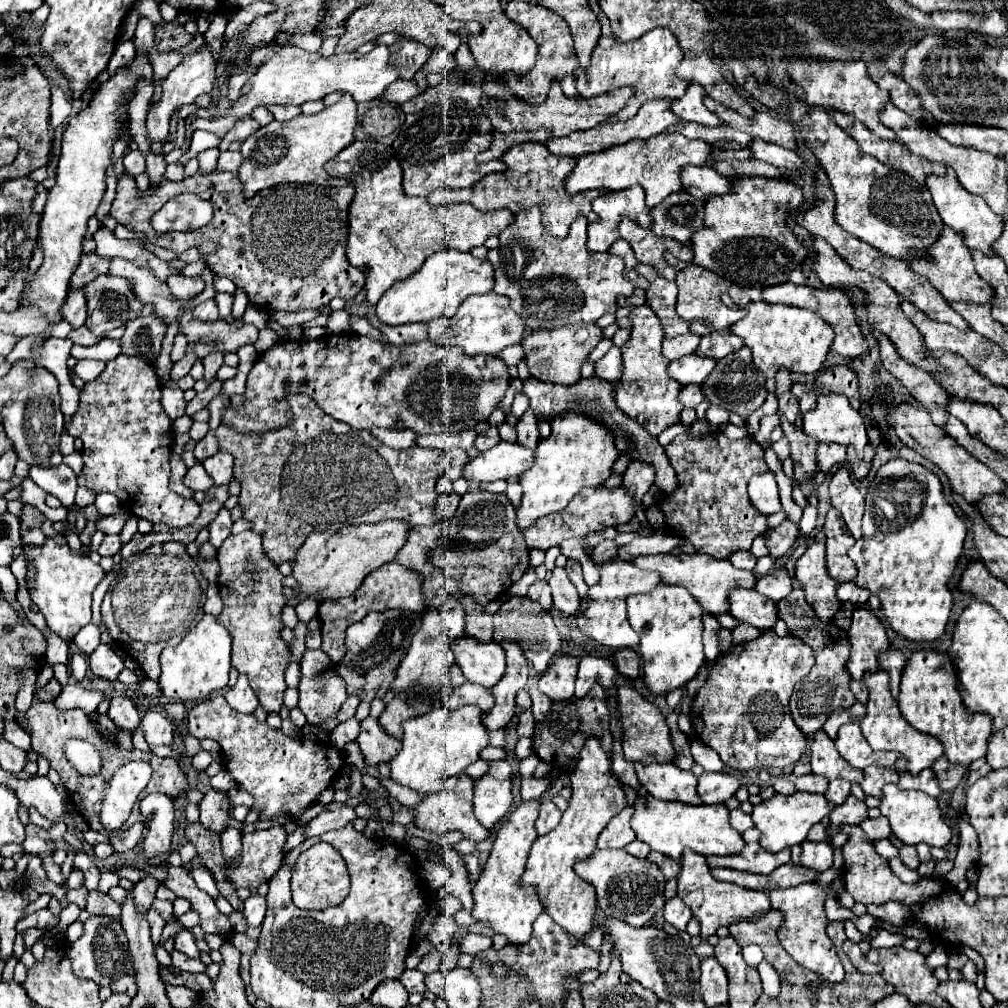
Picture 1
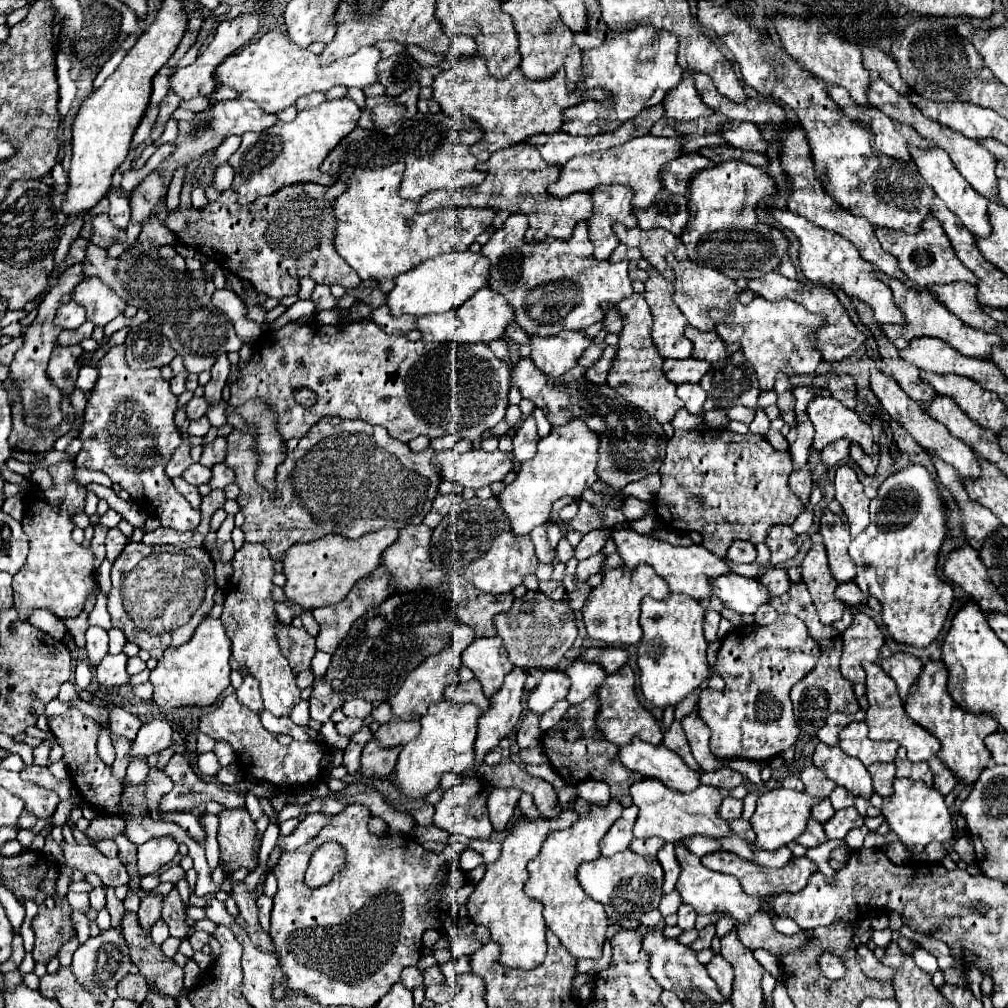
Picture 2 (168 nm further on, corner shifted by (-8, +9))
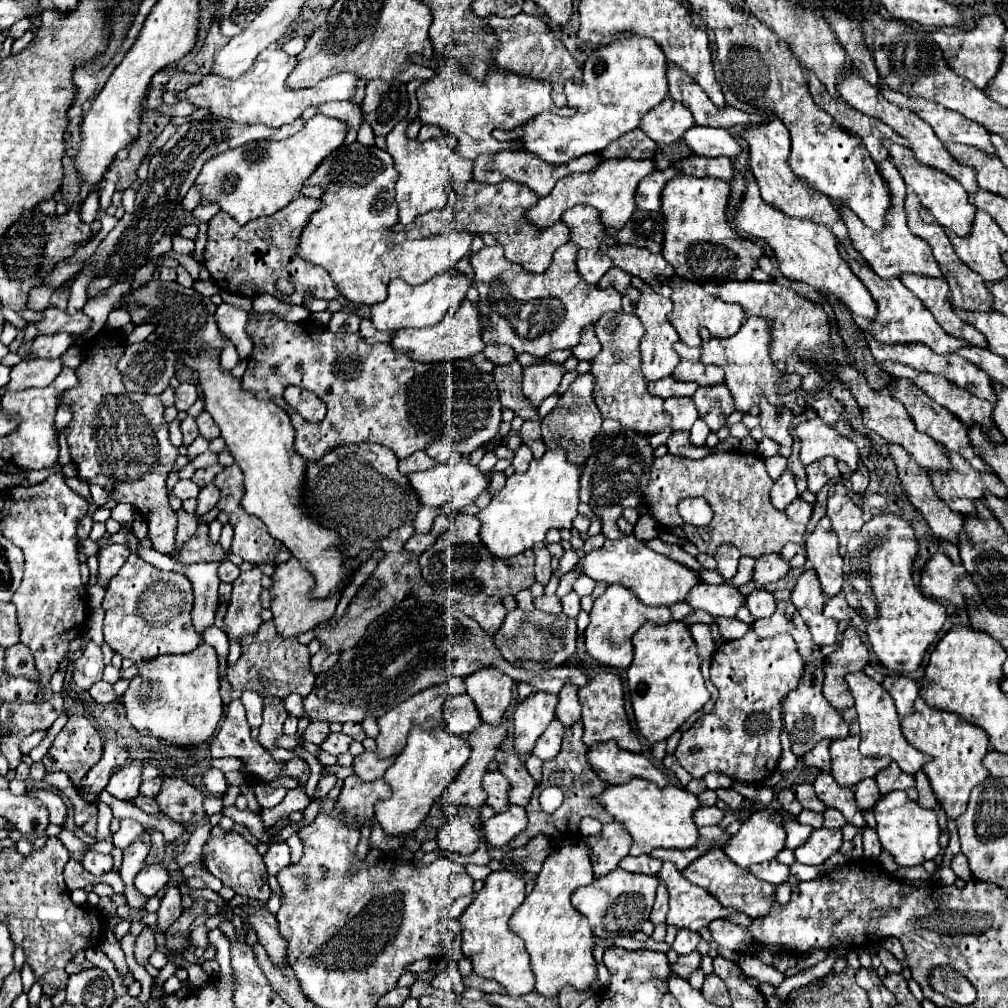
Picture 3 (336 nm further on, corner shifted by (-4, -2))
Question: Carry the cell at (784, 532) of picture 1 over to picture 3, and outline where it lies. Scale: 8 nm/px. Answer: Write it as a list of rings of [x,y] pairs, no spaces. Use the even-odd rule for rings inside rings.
[[[767,554],[763,558],[757,558],[755,570],[753,570],[753,582],[757,588],[767,588],[771,582],[777,582],[789,572],[789,564],[781,560],[779,554]]]

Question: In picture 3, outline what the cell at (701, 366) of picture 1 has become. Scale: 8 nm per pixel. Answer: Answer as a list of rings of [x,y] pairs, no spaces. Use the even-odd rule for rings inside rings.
[[[671,376],[661,378],[659,382],[649,382],[647,384],[649,394],[669,398],[669,396],[693,396],[697,386],[693,382],[675,382]]]

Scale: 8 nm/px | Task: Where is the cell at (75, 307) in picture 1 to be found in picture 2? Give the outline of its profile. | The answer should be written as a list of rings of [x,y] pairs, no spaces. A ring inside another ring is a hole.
[[[69,301],[69,303],[65,303],[57,309],[57,315],[55,315],[55,325],[57,327],[77,329],[83,323],[85,323],[85,307],[83,305],[79,305],[75,301]]]

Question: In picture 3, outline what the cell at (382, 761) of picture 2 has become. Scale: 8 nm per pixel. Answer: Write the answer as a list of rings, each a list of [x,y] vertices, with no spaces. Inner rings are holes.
[[[355,774],[345,778],[345,786],[335,802],[335,810],[339,814],[347,814],[353,820],[371,820],[373,818],[373,806],[379,800],[387,800],[391,796],[391,788],[385,784],[385,780],[375,782],[359,782]]]

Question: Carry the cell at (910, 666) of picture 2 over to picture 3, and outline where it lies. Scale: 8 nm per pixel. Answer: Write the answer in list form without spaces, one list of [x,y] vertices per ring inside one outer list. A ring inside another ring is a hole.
[[[893,674],[893,676],[887,676],[883,680],[883,688],[891,694],[891,698],[895,700],[895,708],[897,708],[897,714],[903,718],[907,714],[913,712],[913,704],[919,696],[919,686],[907,678],[907,676],[899,676],[899,674]]]

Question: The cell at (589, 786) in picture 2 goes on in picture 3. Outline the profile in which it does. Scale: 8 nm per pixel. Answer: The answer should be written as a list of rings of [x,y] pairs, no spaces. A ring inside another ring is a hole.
[[[611,822],[605,824],[599,834],[587,836],[585,844],[591,852],[593,874],[599,878],[613,872],[619,860],[629,854],[631,836],[627,834],[627,830],[623,830],[623,826],[615,826],[615,822]]]

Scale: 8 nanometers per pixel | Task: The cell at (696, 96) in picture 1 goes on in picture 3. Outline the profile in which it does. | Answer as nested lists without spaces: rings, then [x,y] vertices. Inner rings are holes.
[[[665,98],[641,118],[639,128],[657,144],[675,144],[693,124],[691,114],[687,114],[683,106],[671,102],[671,98]]]

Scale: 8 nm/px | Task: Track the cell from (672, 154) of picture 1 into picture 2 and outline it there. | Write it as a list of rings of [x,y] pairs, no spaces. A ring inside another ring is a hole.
[[[643,135],[635,137],[623,145],[595,151],[589,155],[575,155],[561,167],[559,181],[549,187],[555,197],[569,197],[571,193],[579,191],[591,191],[599,185],[611,185],[611,183],[623,183],[633,187],[635,191],[635,207],[637,209],[649,209],[653,205],[655,195],[665,187],[661,179],[661,167],[669,163],[671,159],[677,159],[683,155],[685,139],[683,137],[655,137],[655,135]]]

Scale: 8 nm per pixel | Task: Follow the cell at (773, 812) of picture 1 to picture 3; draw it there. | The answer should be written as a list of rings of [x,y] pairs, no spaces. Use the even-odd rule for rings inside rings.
[[[763,808],[751,814],[735,836],[723,846],[731,862],[747,870],[751,864],[773,860],[785,848],[783,818],[773,808]]]

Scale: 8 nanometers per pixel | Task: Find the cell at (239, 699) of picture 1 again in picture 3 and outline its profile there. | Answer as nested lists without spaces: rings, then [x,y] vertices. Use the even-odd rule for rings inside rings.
[[[245,690],[241,696],[241,702],[247,710],[247,720],[251,728],[259,728],[261,726],[261,714],[263,714],[263,698],[255,692]]]

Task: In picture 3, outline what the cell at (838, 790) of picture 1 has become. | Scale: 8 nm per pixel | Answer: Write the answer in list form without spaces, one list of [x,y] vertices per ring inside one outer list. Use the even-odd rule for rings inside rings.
[[[827,808],[827,810],[823,812],[823,816],[825,816],[823,828],[829,828],[829,830],[841,830],[841,828],[847,824],[847,820],[843,818],[843,814],[839,814],[837,810]]]

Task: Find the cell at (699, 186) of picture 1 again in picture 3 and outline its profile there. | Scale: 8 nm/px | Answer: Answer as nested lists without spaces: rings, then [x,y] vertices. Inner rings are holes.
[[[669,166],[667,170],[655,170],[653,174],[645,176],[639,182],[639,188],[635,192],[635,204],[637,204],[637,208],[647,210],[647,212],[659,210],[661,208],[661,190],[663,190],[663,186],[671,178],[675,178],[677,174],[679,172],[673,166]]]

